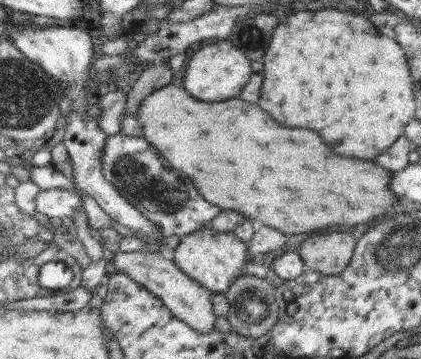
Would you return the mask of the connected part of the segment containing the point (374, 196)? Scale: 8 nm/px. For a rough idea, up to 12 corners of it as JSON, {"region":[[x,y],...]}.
{"region":[[172,82],[143,138],[208,202],[302,234],[392,214],[396,172]]}

